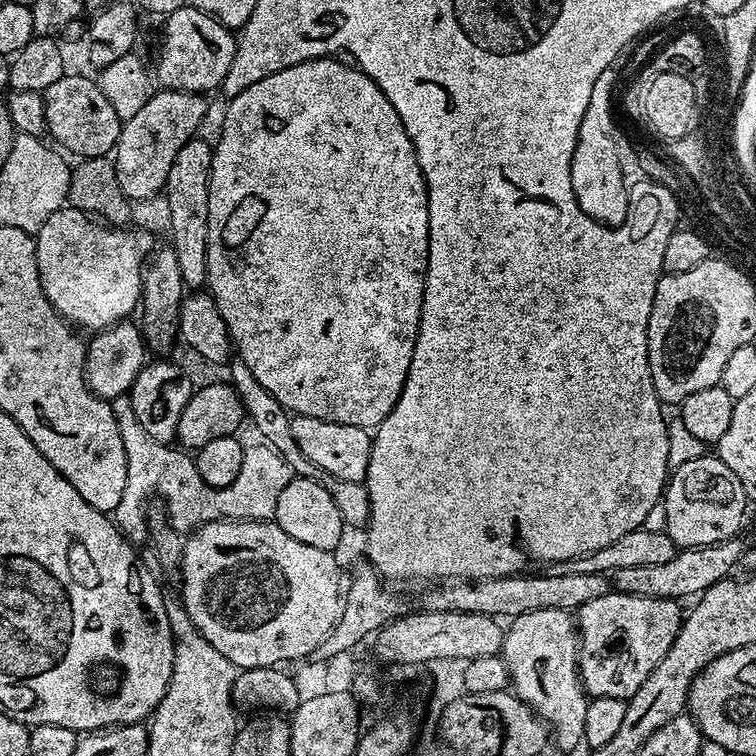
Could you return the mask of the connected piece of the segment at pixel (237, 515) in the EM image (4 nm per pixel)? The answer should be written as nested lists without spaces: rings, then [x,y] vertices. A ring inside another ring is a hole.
[[[127,395],[119,396],[116,400],[111,401],[111,405],[118,422],[118,430],[122,434],[122,446],[126,450],[126,490],[122,490],[122,502],[118,502],[116,507],[114,523],[116,529],[129,542],[149,539],[150,533],[146,527],[146,505],[149,503],[149,501],[147,502],[148,496],[154,495],[155,492],[164,499],[163,511],[168,517],[168,523],[177,533],[191,533],[201,524],[209,524],[215,520],[272,520],[275,517],[278,494],[282,494],[282,490],[286,490],[286,486],[294,479],[294,475],[286,461],[268,444],[260,442],[256,452],[245,451],[242,458],[242,470],[238,470],[238,478],[234,478],[234,482],[230,482],[230,486],[221,488],[206,486],[206,482],[202,482],[202,476],[198,474],[195,459],[187,451],[176,446],[154,442],[154,438],[150,438],[150,434],[146,434],[146,430],[142,430],[142,426],[134,418],[132,405]]]

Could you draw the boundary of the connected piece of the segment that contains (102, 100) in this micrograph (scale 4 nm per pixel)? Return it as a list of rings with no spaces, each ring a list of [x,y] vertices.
[[[65,74],[62,78],[58,78],[58,82],[54,82],[54,86],[47,88],[42,95],[44,98],[44,126],[47,135],[49,137],[52,135],[57,140],[55,143],[65,153],[73,152],[76,158],[107,157],[115,149],[119,142],[122,121],[93,77],[91,80],[88,76]]]

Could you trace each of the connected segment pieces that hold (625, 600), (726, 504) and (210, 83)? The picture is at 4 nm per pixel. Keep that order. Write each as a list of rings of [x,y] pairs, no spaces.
[[[615,590],[608,591],[602,598],[594,598],[594,602],[582,605],[574,619],[578,629],[578,671],[585,693],[589,697],[605,696],[626,701],[638,694],[638,686],[642,686],[642,682],[650,678],[654,666],[658,666],[658,662],[666,658],[666,650],[670,650],[678,634],[682,623],[680,608],[681,605],[675,600],[631,596]]]
[[[705,454],[694,458],[690,462],[686,462],[682,466],[678,466],[675,470],[669,475],[666,481],[666,487],[662,497],[662,503],[664,509],[666,510],[666,531],[668,537],[673,540],[677,546],[680,548],[697,548],[698,546],[706,546],[707,544],[717,544],[723,540],[729,540],[734,535],[737,535],[741,530],[740,527],[744,524],[744,511],[750,507],[750,501],[748,495],[742,490],[742,482],[738,482],[738,478],[734,478],[734,470],[730,470],[730,466],[726,466],[726,462],[722,462],[720,457],[715,454]]]
[[[191,6],[174,10],[169,16],[163,17],[162,24],[164,29],[160,32],[160,49],[156,52],[156,70],[154,68],[155,83],[161,89],[201,94],[215,93],[226,78],[227,72],[230,71],[230,62],[234,62],[237,37],[233,29],[227,28],[221,20],[215,20],[210,14]]]

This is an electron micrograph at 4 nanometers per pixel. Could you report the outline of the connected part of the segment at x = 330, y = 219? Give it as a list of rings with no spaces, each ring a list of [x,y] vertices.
[[[340,58],[304,60],[301,64],[286,66],[286,70],[278,70],[278,74],[270,74],[266,78],[262,78],[262,82],[254,82],[254,86],[246,86],[246,90],[242,90],[242,94],[231,97],[227,101],[228,109],[224,112],[224,125],[220,128],[220,141],[215,141],[212,150],[210,226],[208,227],[208,245],[206,246],[206,270],[208,271],[206,288],[212,293],[214,302],[218,306],[218,314],[222,314],[222,322],[226,322],[226,330],[230,334],[235,351],[238,353],[238,359],[250,368],[250,373],[254,374],[258,382],[289,413],[372,430],[386,419],[390,410],[394,410],[394,406],[402,394],[402,386],[406,382],[406,374],[410,370],[410,362],[414,354],[416,335],[420,329],[420,311],[424,301],[424,276],[428,273],[428,187],[424,184],[424,175],[418,166],[414,146],[402,126],[402,118],[398,118],[398,110],[394,110],[394,106],[390,106],[386,94],[382,94],[382,90],[367,74],[360,71],[359,67],[353,66],[351,63],[348,64],[343,64]]]

